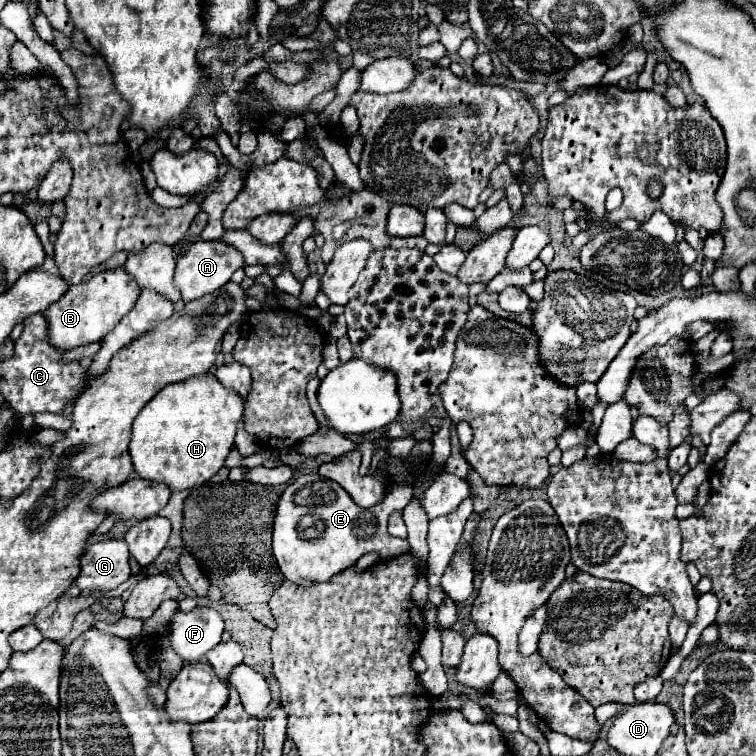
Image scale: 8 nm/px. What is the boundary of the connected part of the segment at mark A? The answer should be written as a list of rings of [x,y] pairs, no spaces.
[[[196,241],[184,255],[178,257],[174,271],[174,285],[182,291],[182,301],[188,303],[192,299],[198,299],[200,295],[220,289],[224,283],[230,281],[232,273],[244,265],[246,265],[244,255],[236,247],[224,241]]]

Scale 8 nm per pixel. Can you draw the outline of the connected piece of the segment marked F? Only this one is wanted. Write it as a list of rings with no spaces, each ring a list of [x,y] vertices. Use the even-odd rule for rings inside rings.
[[[194,607],[188,613],[176,613],[172,617],[172,647],[184,661],[200,661],[212,647],[216,647],[224,633],[224,619],[218,611],[210,607]]]

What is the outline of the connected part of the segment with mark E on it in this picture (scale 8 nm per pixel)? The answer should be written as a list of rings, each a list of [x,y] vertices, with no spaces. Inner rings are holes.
[[[318,473],[296,475],[280,495],[272,527],[272,549],[282,575],[296,585],[310,585],[328,581],[332,575],[352,567],[364,553],[378,551],[382,559],[406,553],[408,545],[404,545],[404,539],[392,537],[386,523],[410,499],[410,485],[392,485],[382,503],[362,509],[336,481],[328,481]]]

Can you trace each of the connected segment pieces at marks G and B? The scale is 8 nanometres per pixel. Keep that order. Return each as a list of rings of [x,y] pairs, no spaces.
[[[124,539],[92,543],[82,557],[82,571],[74,585],[78,585],[80,591],[112,591],[132,575],[128,559],[130,553]]]
[[[124,267],[100,271],[90,281],[72,285],[68,293],[62,295],[56,303],[52,303],[46,311],[46,317],[50,321],[52,347],[70,351],[80,345],[102,341],[120,323],[120,319],[136,305],[138,295],[140,295],[140,287],[124,271]]]

